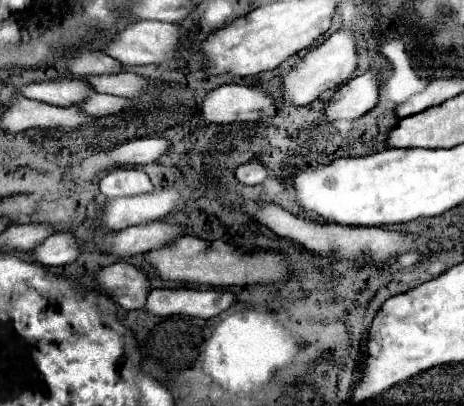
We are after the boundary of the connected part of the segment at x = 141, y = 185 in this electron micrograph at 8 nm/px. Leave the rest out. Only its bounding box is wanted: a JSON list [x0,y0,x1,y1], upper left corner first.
[100,168,154,198]

